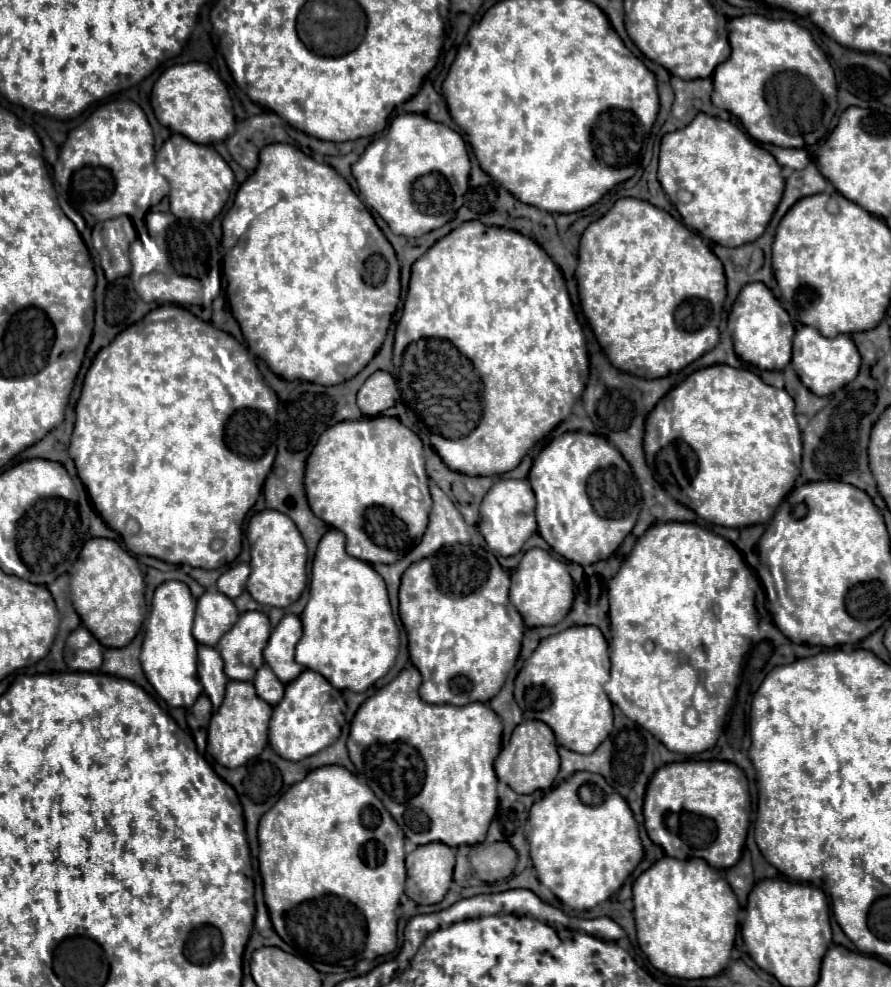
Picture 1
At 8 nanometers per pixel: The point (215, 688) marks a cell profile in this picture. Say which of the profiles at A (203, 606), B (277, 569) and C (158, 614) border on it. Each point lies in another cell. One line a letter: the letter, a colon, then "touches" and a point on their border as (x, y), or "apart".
A: touches (207, 645)
B: apart
C: touches (196, 670)

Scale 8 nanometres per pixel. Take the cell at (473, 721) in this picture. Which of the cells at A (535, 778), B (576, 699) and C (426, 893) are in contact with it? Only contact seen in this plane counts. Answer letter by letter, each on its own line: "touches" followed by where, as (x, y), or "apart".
A: touches (494, 767)
B: apart
C: touches (436, 841)

